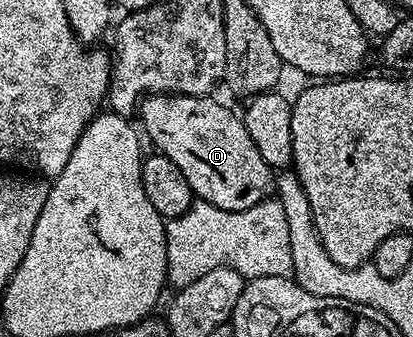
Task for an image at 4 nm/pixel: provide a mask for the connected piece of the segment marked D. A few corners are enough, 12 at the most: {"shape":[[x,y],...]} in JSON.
{"shape":[[149,94],[146,141],[196,199],[241,210],[272,193],[242,117],[215,96]]}

